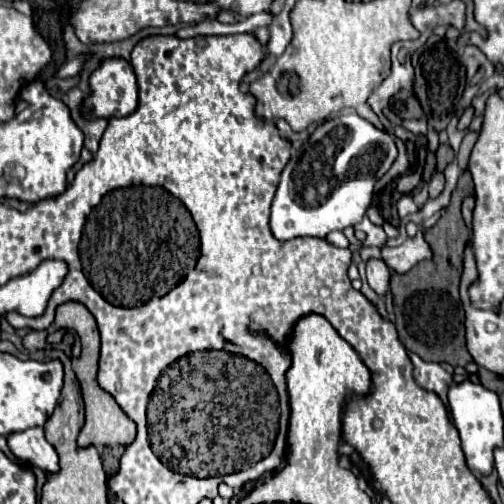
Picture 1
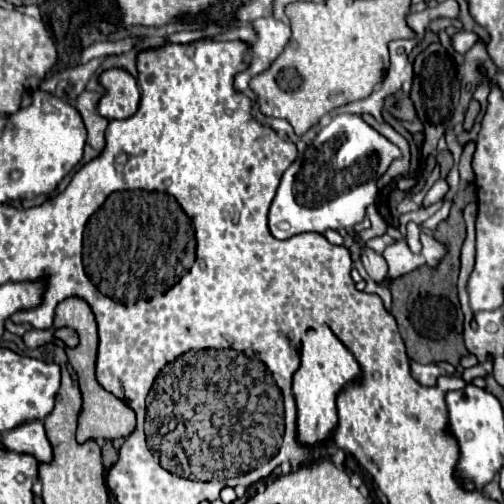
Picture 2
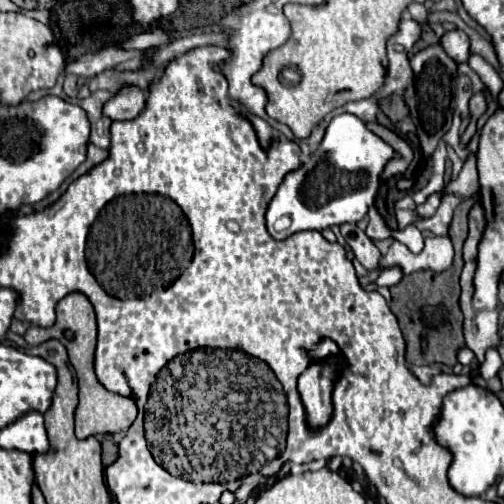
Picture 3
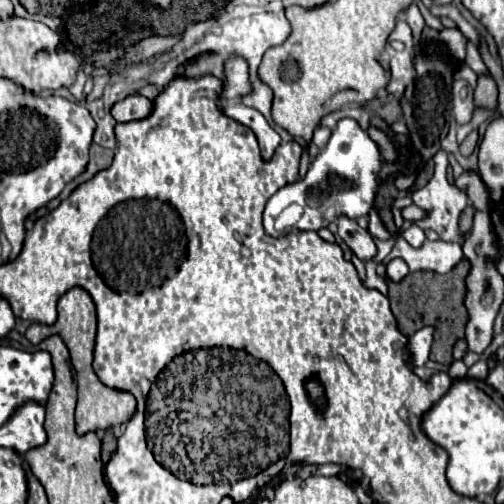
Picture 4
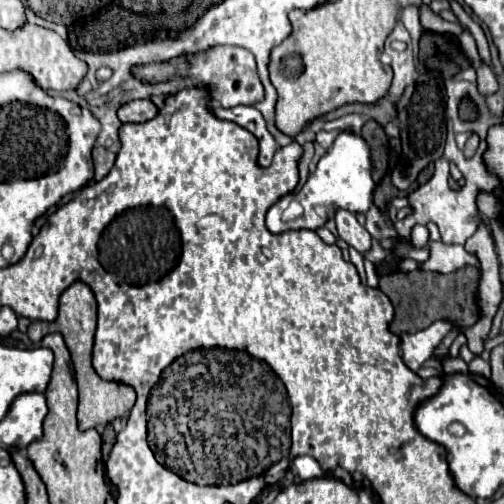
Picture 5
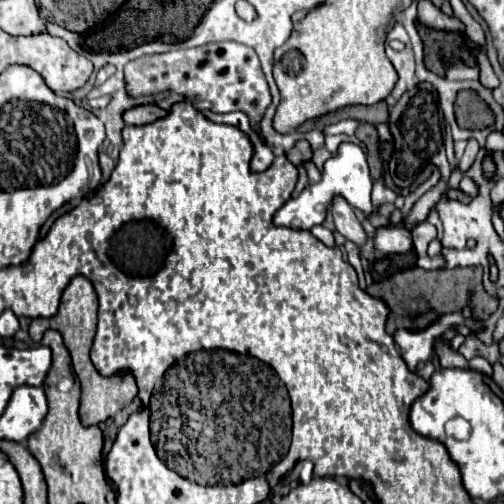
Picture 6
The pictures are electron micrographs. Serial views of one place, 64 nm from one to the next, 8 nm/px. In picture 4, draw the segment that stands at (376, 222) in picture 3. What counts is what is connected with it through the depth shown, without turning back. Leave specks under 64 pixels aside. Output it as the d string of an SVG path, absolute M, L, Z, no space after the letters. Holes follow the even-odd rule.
M372 208L368 216L368 232L375 238L380 238L380 240L388 240L388 238L390 238L390 232L384 228L384 224L376 209Z

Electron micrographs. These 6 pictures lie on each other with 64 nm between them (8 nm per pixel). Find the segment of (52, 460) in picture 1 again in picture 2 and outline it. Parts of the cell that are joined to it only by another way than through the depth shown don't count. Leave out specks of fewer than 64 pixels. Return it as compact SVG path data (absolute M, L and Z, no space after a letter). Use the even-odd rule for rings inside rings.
M30 420L4 432L2 444L6 450L18 454L32 454L38 462L52 462L52 446L40 420Z

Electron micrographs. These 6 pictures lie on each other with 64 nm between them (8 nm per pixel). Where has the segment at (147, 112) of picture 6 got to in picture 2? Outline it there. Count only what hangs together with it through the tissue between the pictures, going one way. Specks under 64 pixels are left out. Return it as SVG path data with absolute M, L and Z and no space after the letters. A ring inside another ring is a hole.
M106 70L100 74L100 84L106 88L98 104L98 112L108 120L122 120L136 114L140 106L138 82L126 70Z

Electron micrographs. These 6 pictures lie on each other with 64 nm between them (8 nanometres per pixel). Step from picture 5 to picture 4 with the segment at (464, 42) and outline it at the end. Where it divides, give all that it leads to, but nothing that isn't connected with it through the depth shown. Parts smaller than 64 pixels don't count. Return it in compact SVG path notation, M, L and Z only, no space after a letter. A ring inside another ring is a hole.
M467 40L465 63L474 70L476 74L488 74L488 68L484 65L477 46L469 40Z

